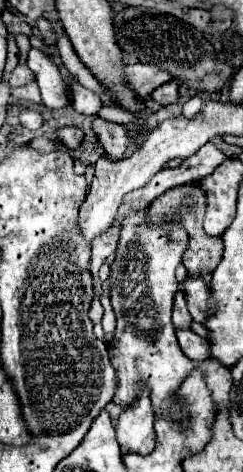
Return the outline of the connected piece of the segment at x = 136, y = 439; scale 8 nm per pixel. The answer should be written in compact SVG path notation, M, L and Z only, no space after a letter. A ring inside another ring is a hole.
M142 395L132 407L128 407L116 425L116 441L126 453L148 455L154 449L154 413L148 395Z

